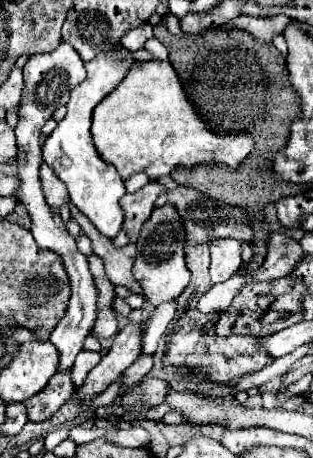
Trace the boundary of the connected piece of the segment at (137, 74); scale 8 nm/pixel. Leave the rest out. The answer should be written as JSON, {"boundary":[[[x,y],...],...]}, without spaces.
{"boundary":[[[138,61],[122,83],[94,109],[92,137],[98,155],[120,171],[122,179],[144,173],[150,179],[170,175],[174,167],[224,163],[232,169],[252,151],[250,135],[216,135],[196,115],[170,61]]]}

